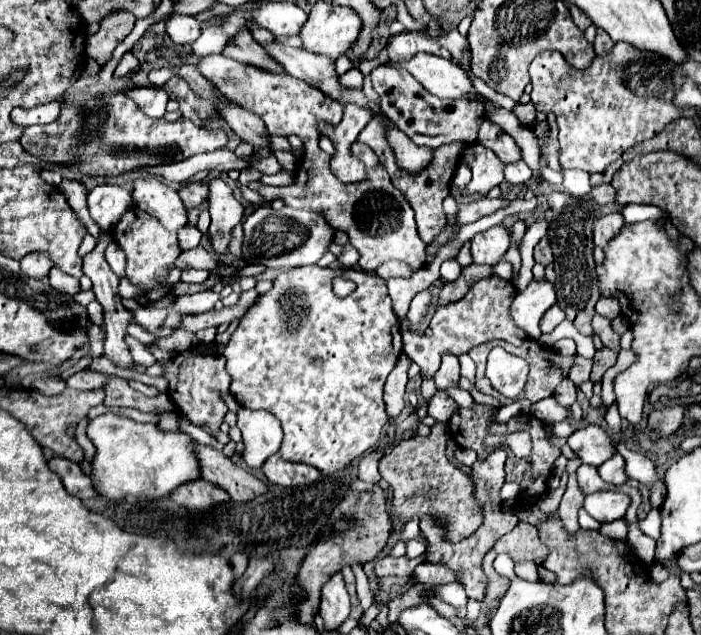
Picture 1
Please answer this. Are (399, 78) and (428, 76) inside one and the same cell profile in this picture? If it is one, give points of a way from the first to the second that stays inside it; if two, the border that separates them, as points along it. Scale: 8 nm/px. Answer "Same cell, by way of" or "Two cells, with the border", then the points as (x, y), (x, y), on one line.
Two cells, with the border (401, 67), (409, 71), (419, 81), (419, 84), (422, 84), (436, 97), (455, 99), (466, 96), (468, 99), (477, 100)

